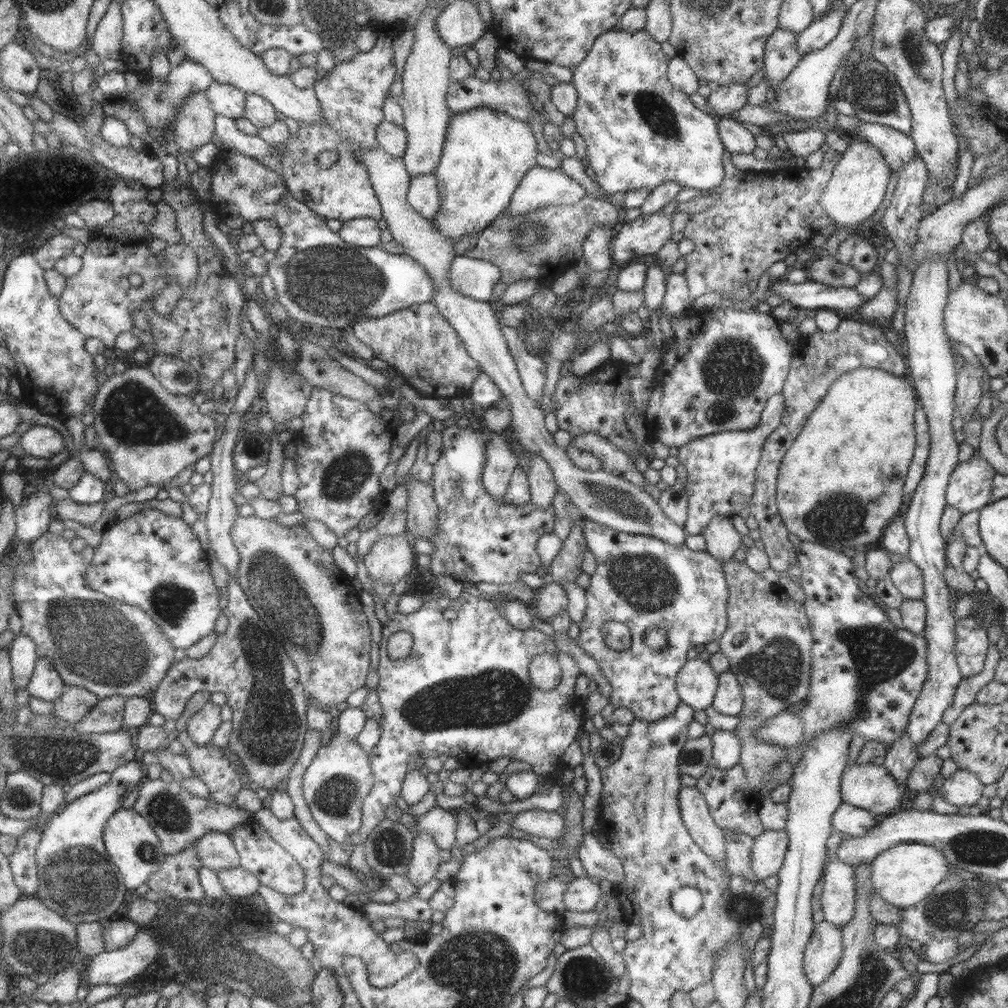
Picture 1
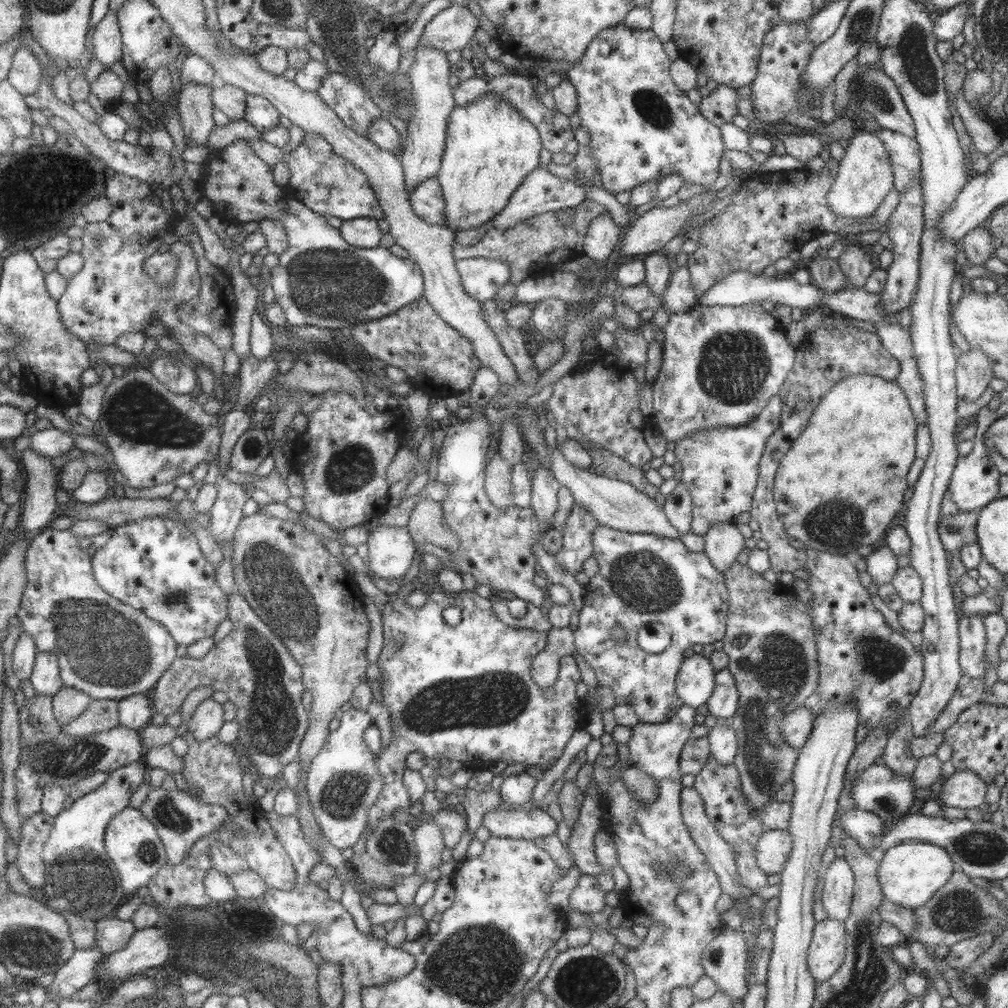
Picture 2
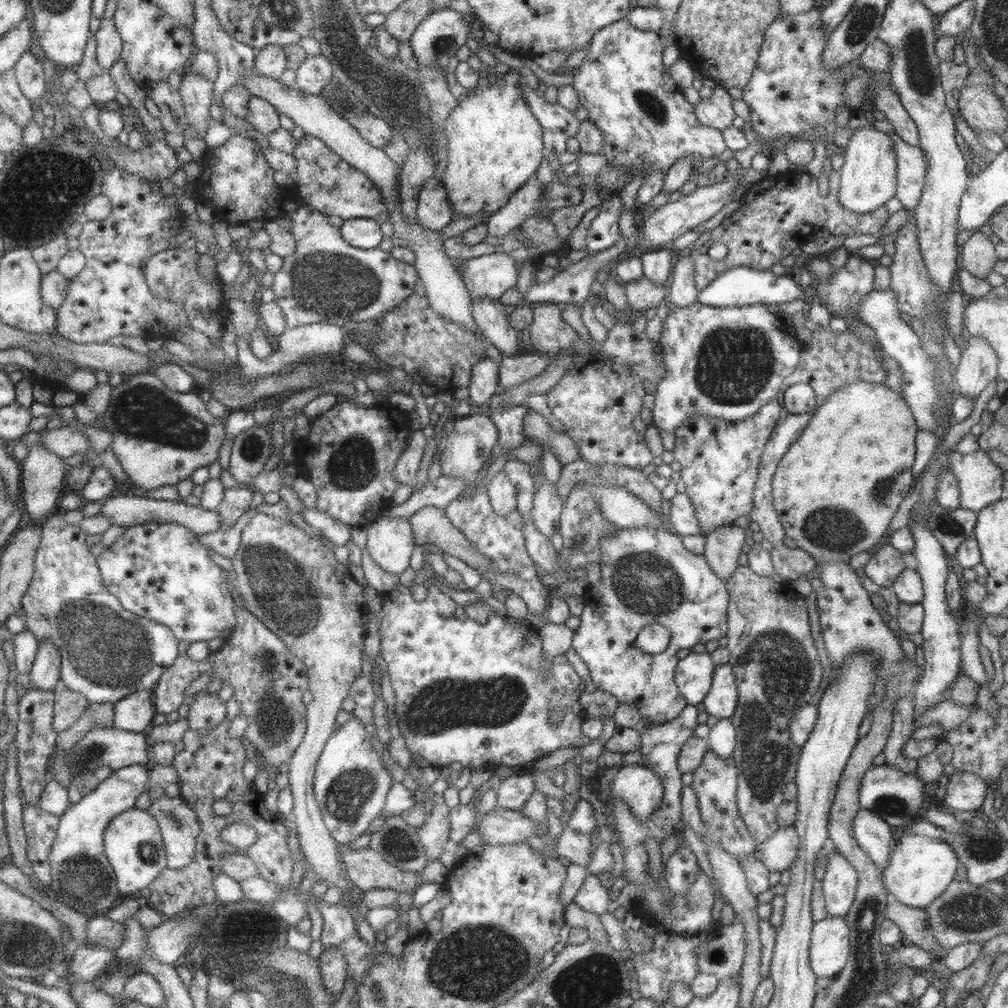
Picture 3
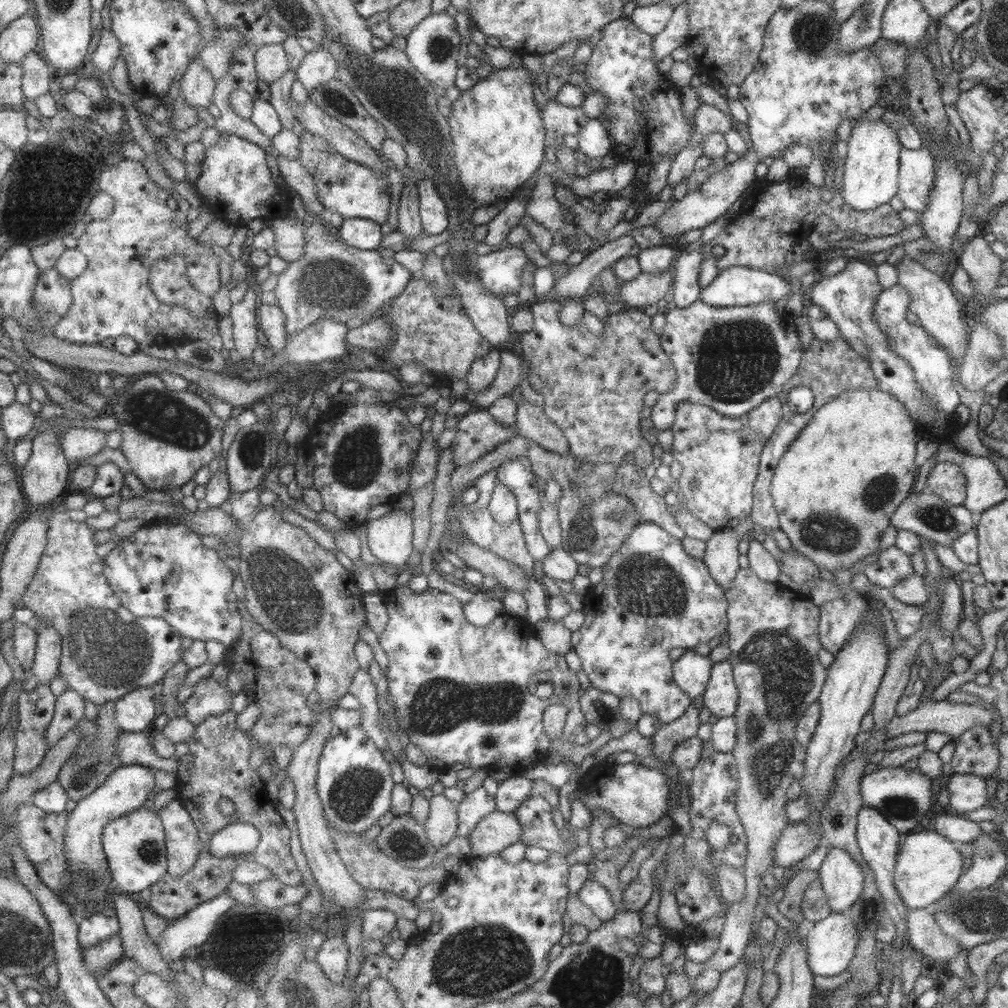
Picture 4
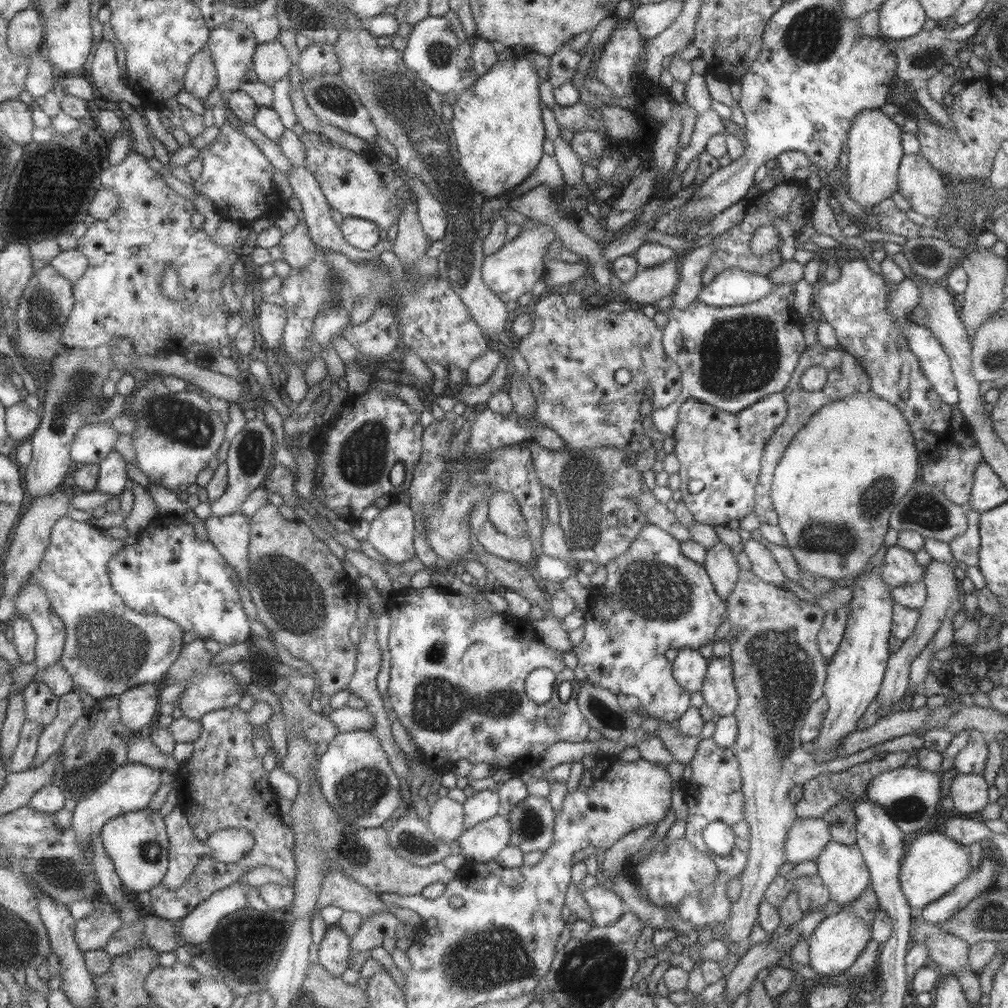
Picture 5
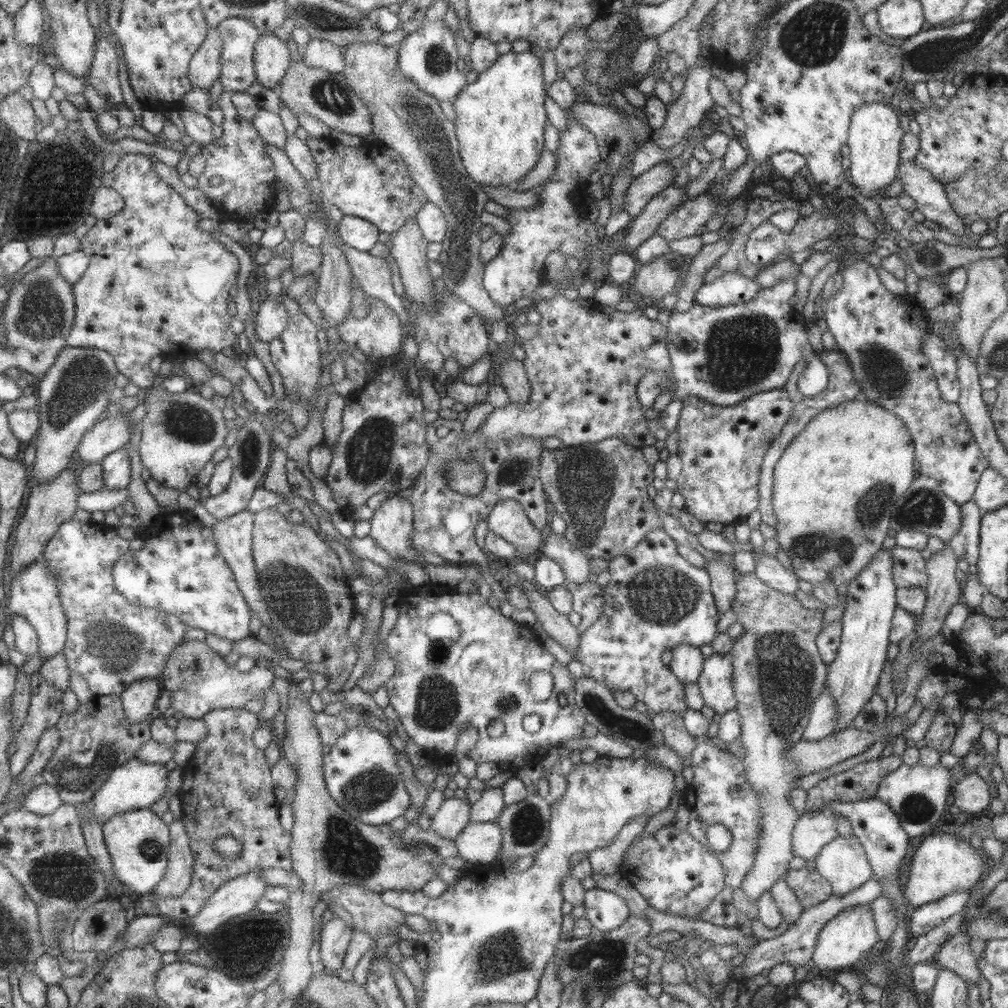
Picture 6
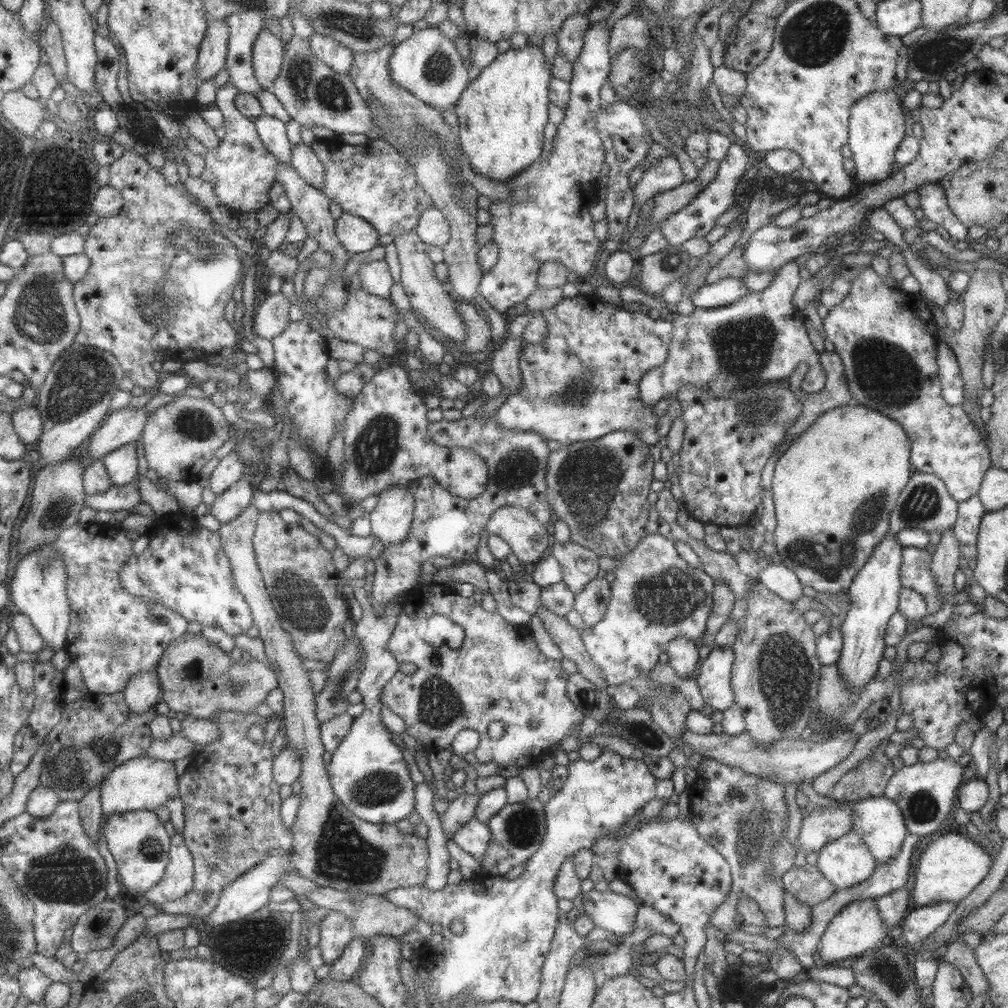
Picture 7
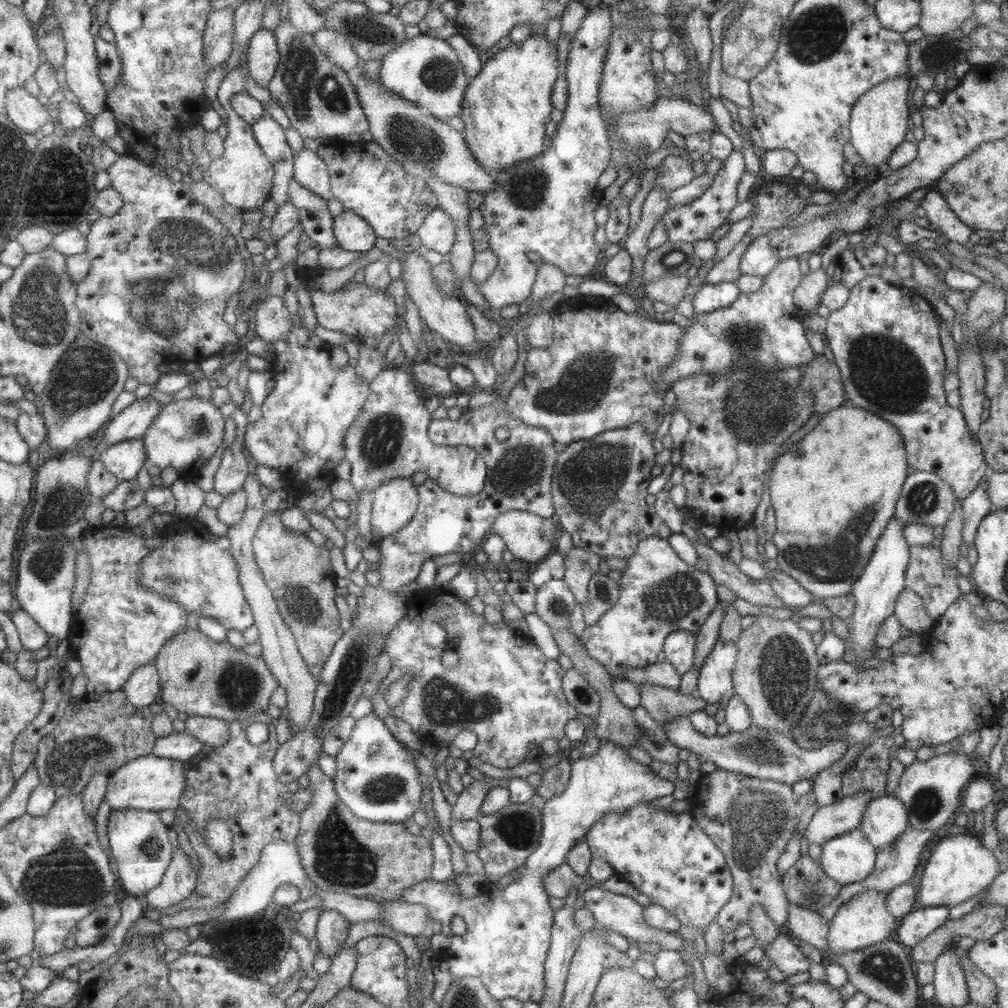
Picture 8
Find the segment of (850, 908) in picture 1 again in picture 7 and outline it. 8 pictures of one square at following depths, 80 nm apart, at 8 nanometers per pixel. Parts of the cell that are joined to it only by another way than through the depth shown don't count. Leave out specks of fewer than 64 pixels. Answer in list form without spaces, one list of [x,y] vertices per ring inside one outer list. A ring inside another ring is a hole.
[[[847,832],[819,850],[816,868],[839,890],[869,878],[876,868],[873,856],[857,832]]]

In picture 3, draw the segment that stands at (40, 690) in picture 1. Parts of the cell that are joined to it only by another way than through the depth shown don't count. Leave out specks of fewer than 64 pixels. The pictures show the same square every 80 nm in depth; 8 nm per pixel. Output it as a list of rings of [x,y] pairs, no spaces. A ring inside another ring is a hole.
[[[51,639],[40,642],[33,670],[29,674],[34,686],[39,689],[55,691],[55,686],[61,682],[61,650]]]

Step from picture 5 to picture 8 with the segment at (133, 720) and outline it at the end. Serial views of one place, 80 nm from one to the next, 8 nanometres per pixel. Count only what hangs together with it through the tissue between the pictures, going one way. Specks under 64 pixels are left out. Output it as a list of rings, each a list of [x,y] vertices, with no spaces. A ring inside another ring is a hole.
[[[151,661],[133,672],[123,689],[128,694],[128,699],[139,708],[148,707],[153,702],[159,703],[163,685],[156,661]]]

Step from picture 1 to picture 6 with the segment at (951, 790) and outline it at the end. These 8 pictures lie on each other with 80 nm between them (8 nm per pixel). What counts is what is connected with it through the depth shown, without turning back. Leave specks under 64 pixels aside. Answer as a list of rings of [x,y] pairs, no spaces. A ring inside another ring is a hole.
[[[966,772],[965,777],[955,784],[952,795],[955,806],[963,813],[981,812],[991,801],[987,782],[979,778],[976,772]]]

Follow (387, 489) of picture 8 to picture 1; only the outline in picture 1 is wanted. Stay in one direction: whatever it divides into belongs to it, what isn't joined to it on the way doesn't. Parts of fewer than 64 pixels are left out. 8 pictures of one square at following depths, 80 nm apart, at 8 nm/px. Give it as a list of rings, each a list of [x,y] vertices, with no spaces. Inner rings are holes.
[[[403,532],[375,539],[362,560],[373,580],[393,585],[414,568],[413,559],[416,555],[411,537]]]

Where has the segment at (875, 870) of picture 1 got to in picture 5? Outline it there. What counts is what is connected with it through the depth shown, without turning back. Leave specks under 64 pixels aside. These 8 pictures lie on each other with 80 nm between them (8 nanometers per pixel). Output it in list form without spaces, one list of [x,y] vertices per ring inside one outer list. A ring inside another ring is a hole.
[[[931,832],[921,836],[909,836],[906,841],[905,853],[898,868],[898,880],[905,901],[912,911],[917,912],[927,904],[937,902],[944,893],[950,892],[971,875],[970,854],[965,852],[961,844],[951,841],[951,838]]]

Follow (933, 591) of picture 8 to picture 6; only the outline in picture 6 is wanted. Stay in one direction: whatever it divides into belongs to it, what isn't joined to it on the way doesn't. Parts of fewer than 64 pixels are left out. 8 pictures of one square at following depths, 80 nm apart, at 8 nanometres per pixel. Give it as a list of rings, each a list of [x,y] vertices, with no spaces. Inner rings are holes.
[[[893,545],[892,548],[892,577],[896,587],[919,587],[925,589],[928,583],[926,560],[921,557],[920,551]]]

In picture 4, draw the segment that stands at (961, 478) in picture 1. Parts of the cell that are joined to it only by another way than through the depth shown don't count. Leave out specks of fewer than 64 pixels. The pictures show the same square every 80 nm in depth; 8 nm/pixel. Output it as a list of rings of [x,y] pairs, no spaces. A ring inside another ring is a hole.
[[[939,443],[932,458],[959,466],[966,492],[962,505],[971,514],[976,516],[1006,498],[1005,481],[988,457],[968,455],[957,450],[955,445]]]

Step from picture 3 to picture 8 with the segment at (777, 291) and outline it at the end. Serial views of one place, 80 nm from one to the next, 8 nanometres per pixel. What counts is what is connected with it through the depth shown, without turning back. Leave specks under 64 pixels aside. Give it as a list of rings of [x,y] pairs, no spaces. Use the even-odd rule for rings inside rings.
[[[733,282],[703,283],[694,294],[692,305],[696,314],[717,311],[734,302],[739,291]]]

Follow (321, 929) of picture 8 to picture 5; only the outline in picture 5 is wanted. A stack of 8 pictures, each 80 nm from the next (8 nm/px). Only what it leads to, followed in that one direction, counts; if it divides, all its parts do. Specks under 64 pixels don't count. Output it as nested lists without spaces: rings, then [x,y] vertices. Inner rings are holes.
[[[333,923],[326,927],[322,940],[318,944],[318,965],[327,973],[339,977],[348,973],[347,961],[350,955],[350,937]]]

